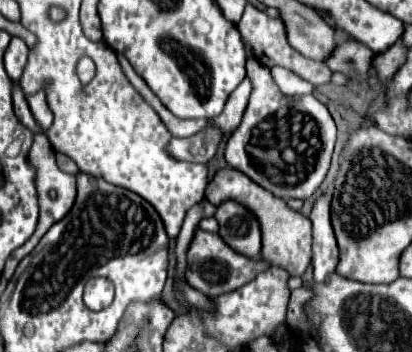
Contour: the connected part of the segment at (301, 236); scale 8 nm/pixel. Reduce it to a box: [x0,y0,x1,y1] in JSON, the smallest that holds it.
[205,169,313,277]

